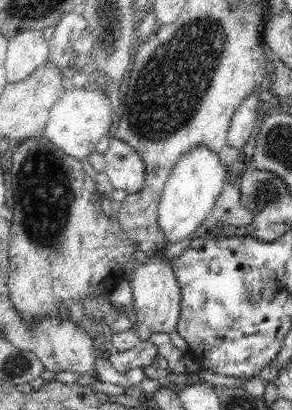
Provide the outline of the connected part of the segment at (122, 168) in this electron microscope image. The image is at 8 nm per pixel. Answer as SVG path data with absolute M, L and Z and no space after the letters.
M111 134L109 146L103 157L104 171L115 191L133 194L142 189L145 178L144 160L131 145Z

